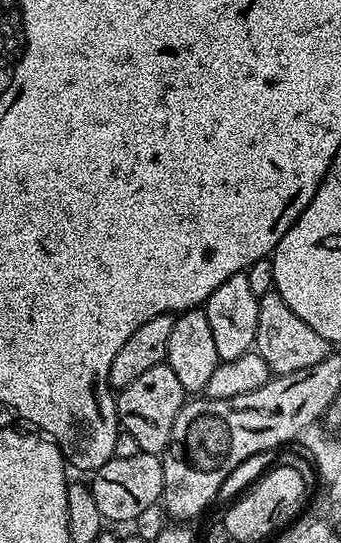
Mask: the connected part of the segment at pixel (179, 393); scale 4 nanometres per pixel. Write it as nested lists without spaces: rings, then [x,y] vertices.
[[[162,361],[148,372],[142,373],[138,379],[132,380],[124,389],[117,391],[119,427],[128,436],[136,439],[139,451],[144,454],[165,454],[166,445],[172,440],[172,424],[176,424],[176,416],[180,408],[188,401],[188,391],[182,387],[176,372]]]

